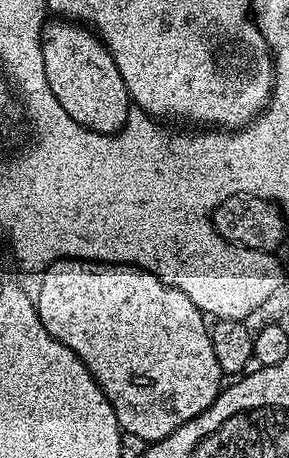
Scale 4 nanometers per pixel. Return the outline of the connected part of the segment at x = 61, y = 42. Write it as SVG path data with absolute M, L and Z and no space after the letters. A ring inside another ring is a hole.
M52 18L44 25L44 31L40 34L40 45L42 46L42 62L46 62L46 78L50 82L50 90L54 90L54 98L58 98L58 102L62 102L62 110L66 110L66 114L70 114L70 118L74 118L74 122L78 122L84 128L89 128L91 132L101 132L107 136L111 136L120 131L128 120L130 111L130 97L126 90L126 82L122 78L122 74L118 74L118 66L114 66L114 58L108 52L108 48L91 28L75 21L65 20L63 18Z

